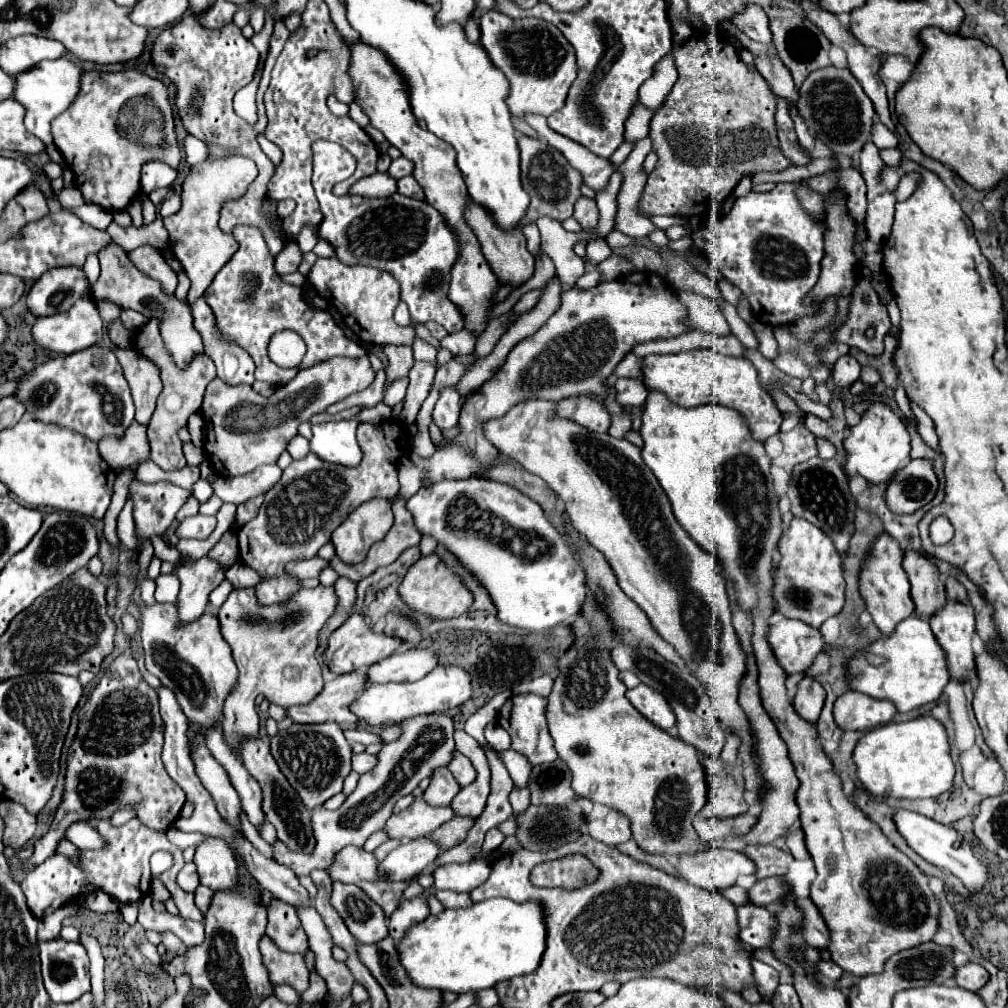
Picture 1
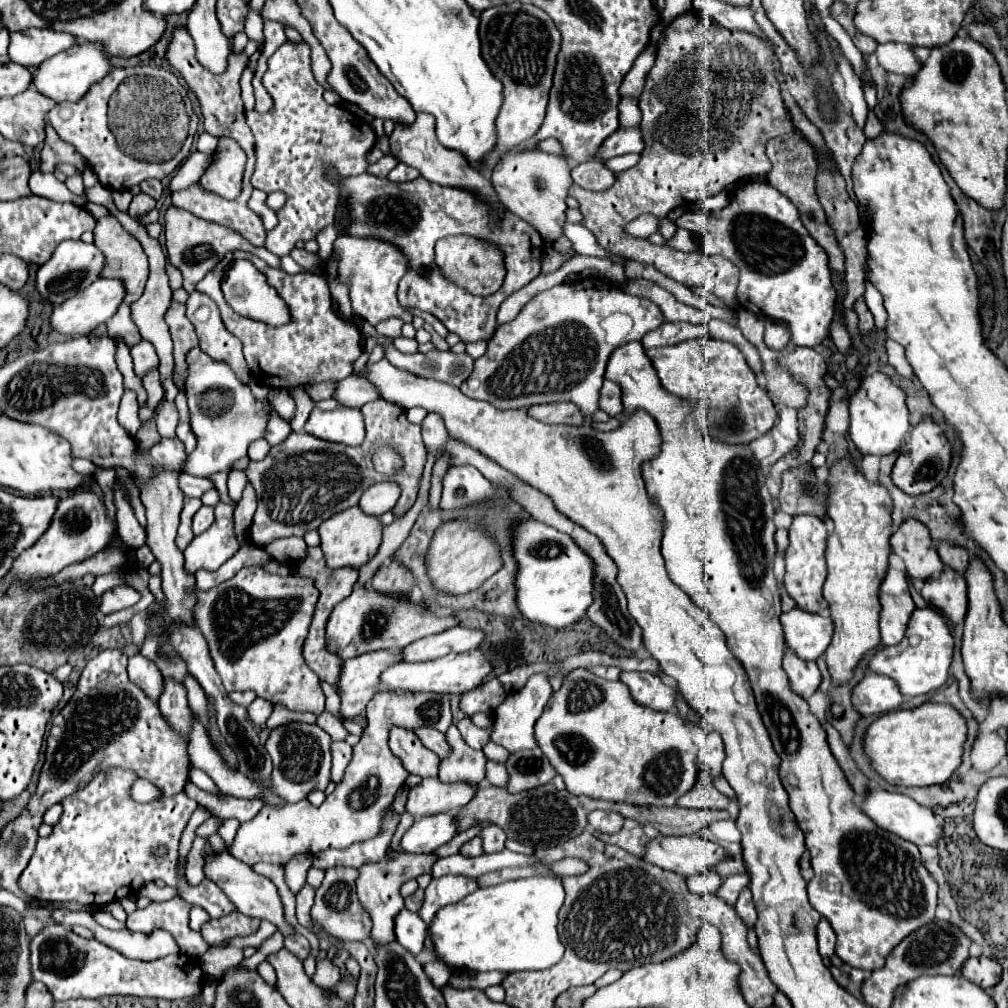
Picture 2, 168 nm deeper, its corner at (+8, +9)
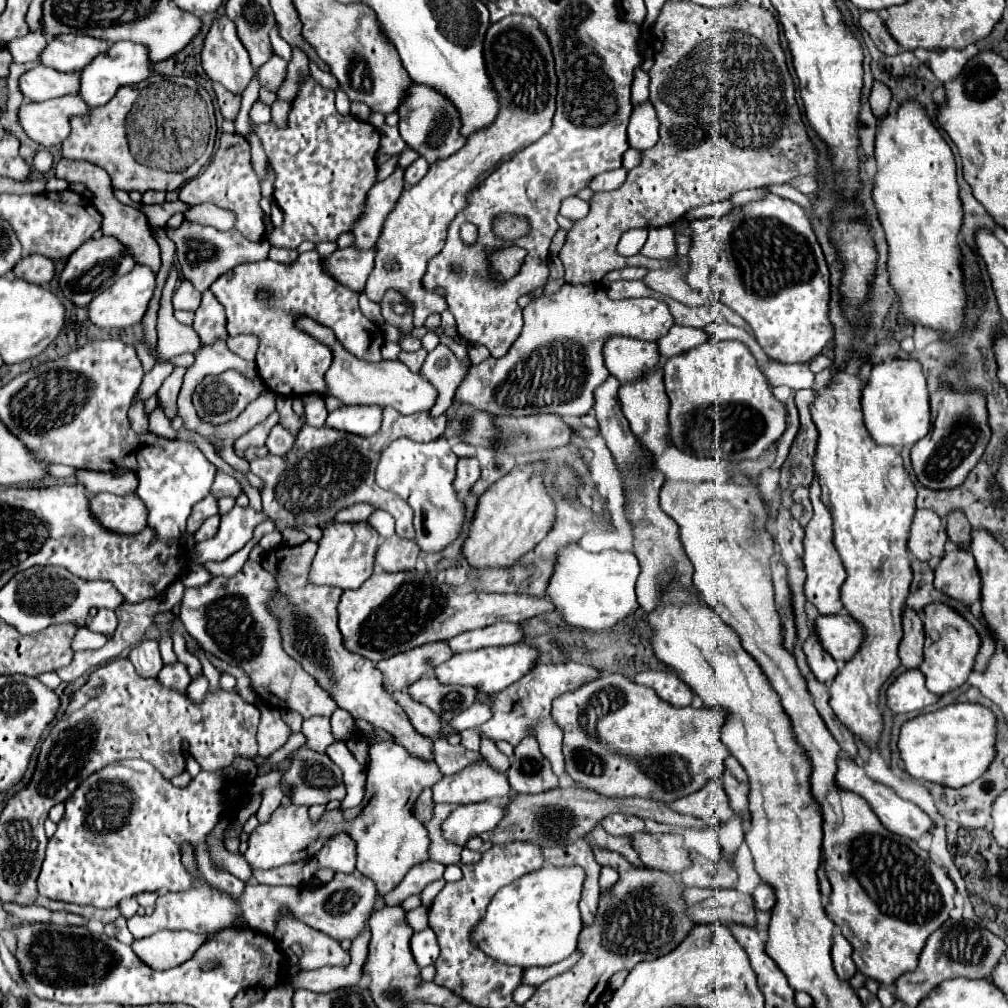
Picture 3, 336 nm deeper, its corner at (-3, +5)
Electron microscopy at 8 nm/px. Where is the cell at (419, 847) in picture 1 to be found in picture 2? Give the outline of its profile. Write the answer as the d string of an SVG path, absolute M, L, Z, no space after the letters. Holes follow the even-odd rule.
M452 814L424 816L412 824L402 838L402 848L410 854L430 854L438 846L450 842L458 834L456 818Z

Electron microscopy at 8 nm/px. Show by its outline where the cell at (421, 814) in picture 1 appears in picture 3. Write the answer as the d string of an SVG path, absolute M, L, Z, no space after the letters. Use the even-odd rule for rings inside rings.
M479 762L469 766L469 770L461 770L461 774L453 774L451 778L443 776L433 786L433 802L435 804L477 804L501 800L509 794L511 786L505 774L495 772L487 762Z

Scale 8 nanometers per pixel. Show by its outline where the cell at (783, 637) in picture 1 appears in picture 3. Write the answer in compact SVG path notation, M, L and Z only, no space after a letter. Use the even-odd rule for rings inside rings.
M847 612L815 618L813 632L833 660L849 660L863 640L861 626Z

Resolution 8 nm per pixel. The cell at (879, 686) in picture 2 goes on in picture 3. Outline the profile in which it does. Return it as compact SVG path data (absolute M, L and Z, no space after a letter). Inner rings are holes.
M905 670L887 688L887 706L893 714L907 714L923 710L937 702L937 696L925 688L925 678L919 670Z

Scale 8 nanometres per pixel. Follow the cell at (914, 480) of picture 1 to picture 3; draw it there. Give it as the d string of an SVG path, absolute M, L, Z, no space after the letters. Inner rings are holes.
M939 388L931 396L931 430L911 450L911 464L917 480L931 490L949 490L963 482L971 468L979 462L991 430L987 424L985 396L981 392L953 394L947 388Z

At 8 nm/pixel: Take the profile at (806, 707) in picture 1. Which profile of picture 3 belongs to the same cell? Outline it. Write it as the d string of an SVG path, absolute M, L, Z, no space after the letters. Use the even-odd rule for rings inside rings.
M811 634L811 636L805 640L803 652L805 652L807 664L809 664L811 672L813 672L813 676L815 676L819 682L827 684L827 682L831 682L831 680L835 678L835 674L837 674L837 664L835 664L835 660L823 650L823 646L819 646L819 640L815 638L815 634Z

